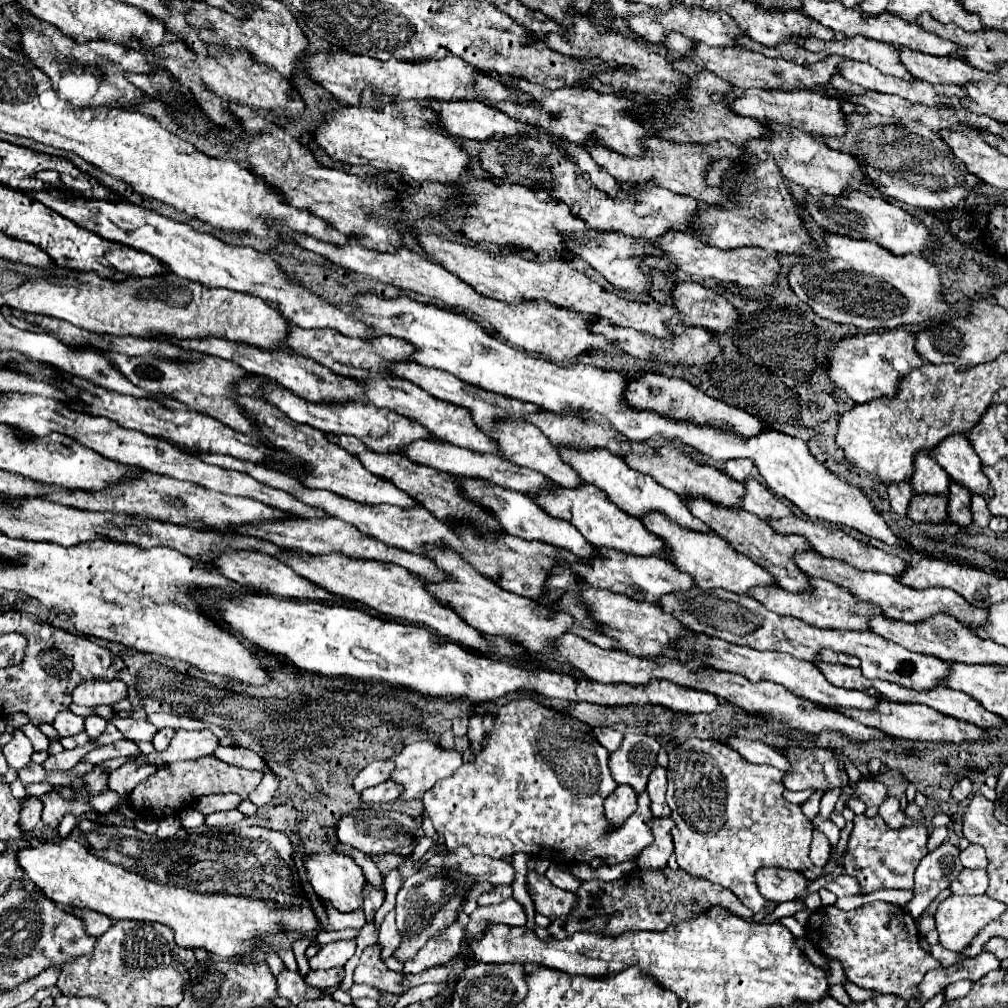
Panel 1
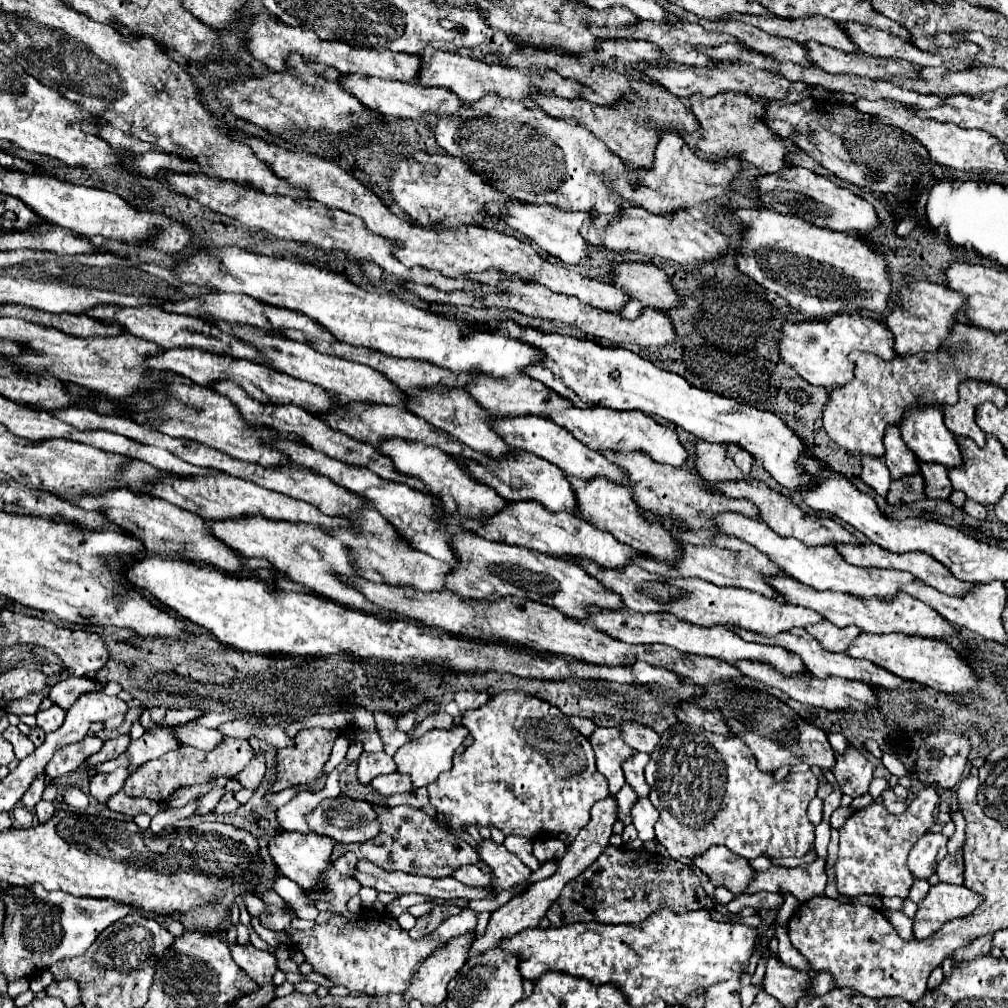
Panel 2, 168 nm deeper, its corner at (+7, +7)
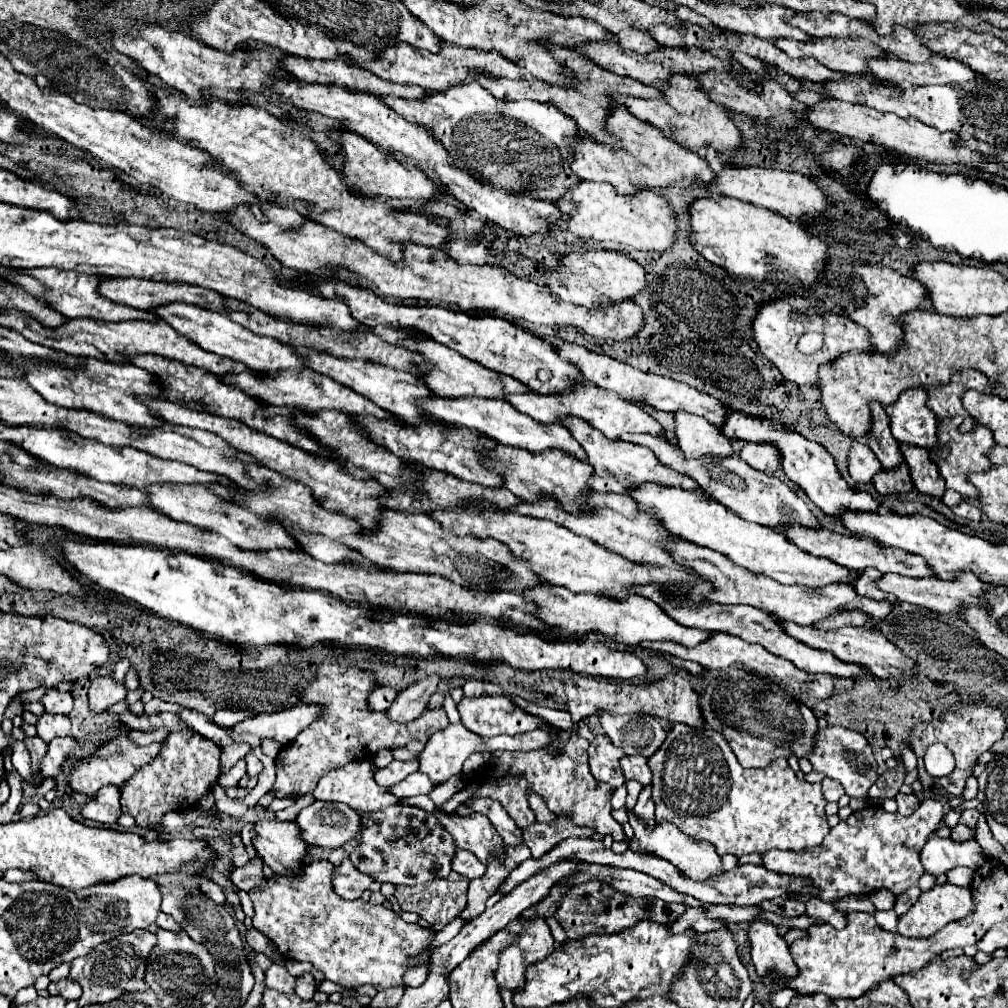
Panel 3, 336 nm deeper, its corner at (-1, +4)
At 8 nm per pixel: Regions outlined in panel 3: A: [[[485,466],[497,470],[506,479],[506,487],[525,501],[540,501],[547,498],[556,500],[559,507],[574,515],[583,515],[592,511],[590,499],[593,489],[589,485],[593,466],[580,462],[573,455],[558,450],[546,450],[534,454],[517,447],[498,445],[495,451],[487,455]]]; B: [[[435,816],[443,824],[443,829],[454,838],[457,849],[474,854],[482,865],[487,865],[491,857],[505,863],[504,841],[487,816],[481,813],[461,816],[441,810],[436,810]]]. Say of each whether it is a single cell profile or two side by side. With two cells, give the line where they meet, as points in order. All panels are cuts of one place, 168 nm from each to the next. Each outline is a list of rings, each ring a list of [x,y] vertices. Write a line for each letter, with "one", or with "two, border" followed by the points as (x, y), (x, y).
A: one
B: one

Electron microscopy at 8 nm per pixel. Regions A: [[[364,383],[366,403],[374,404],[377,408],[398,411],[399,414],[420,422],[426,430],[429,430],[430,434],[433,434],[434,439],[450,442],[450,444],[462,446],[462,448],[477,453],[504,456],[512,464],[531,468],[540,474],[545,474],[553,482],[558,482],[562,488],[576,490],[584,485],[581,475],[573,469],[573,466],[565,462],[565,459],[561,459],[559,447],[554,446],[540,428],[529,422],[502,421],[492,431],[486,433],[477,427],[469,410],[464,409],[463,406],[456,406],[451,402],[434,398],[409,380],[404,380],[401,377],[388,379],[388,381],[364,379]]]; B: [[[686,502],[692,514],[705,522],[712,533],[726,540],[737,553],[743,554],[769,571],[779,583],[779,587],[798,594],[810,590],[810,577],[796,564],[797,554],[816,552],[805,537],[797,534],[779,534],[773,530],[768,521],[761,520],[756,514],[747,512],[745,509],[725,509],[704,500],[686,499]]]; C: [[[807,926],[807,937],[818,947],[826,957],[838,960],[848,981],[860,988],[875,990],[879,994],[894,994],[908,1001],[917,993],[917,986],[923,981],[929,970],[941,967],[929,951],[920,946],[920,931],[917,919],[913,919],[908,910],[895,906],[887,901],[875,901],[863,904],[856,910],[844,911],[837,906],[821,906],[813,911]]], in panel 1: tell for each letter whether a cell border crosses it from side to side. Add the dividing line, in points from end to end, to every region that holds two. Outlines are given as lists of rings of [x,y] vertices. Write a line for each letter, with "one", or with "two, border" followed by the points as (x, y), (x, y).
A: two, border (489, 433), (498, 444), (503, 455)
B: one
C: one

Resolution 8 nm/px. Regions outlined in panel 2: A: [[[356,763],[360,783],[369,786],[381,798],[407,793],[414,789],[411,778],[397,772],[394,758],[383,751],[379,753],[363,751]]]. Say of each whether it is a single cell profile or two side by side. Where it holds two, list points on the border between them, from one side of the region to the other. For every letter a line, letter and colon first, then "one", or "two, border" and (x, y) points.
A: two, border (396, 772), (379, 774), (369, 785)

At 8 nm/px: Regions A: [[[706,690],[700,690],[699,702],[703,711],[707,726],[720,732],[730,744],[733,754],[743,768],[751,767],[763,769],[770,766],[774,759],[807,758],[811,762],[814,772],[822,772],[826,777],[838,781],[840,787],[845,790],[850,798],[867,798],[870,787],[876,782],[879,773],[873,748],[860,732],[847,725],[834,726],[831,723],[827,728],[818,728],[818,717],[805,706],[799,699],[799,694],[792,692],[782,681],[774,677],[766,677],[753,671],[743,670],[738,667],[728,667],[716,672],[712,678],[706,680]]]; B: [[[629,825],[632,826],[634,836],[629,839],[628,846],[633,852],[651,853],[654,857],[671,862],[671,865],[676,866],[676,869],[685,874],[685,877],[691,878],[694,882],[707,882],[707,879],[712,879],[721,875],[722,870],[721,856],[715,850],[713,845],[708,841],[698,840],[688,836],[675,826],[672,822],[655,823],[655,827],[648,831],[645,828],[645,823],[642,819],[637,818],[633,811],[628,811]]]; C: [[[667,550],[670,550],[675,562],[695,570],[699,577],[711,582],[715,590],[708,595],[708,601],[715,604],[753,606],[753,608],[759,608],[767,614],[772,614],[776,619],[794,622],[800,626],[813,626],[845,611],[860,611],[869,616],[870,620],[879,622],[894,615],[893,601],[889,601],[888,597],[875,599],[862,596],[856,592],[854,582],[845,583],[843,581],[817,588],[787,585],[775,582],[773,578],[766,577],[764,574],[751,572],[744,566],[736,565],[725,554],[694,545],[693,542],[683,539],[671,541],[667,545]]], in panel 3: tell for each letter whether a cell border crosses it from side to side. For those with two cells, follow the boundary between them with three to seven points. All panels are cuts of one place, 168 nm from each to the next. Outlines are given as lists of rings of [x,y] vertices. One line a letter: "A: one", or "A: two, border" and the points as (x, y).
A: two, border (818, 728), (814, 736), (813, 750), (808, 755), (808, 758)
B: one
C: one

